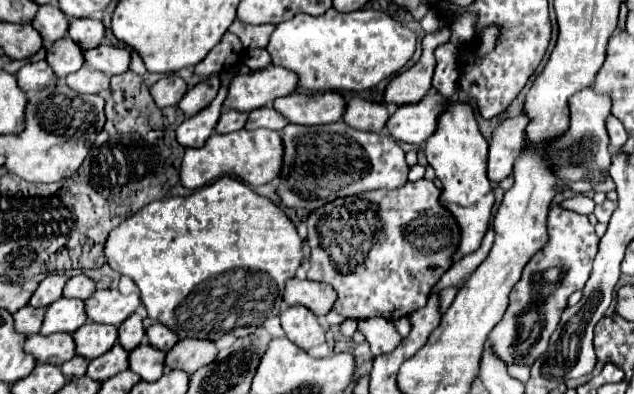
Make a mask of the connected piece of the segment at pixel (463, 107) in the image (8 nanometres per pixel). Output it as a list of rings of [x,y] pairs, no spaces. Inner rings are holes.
[[[460,98],[452,100],[446,112],[438,118],[438,130],[434,132],[434,136],[426,140],[424,152],[426,152],[428,164],[436,170],[436,176],[442,182],[440,204],[444,204],[444,208],[452,212],[454,220],[458,220],[458,226],[462,230],[462,240],[452,260],[452,262],[458,262],[460,256],[476,252],[476,248],[480,246],[488,230],[488,224],[492,218],[492,206],[494,206],[492,182],[488,180],[488,172],[486,172],[488,142],[482,138],[472,106],[466,100],[460,100]]]

